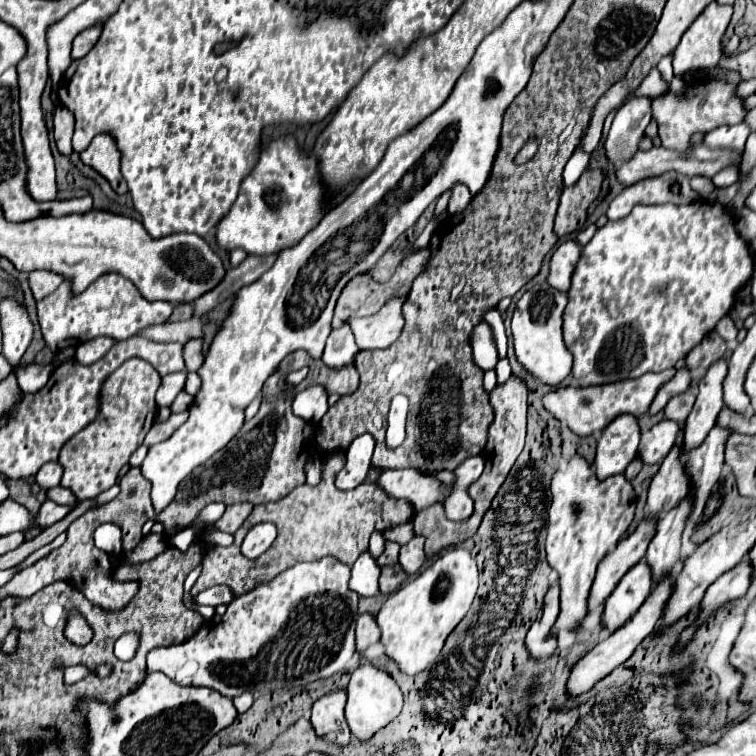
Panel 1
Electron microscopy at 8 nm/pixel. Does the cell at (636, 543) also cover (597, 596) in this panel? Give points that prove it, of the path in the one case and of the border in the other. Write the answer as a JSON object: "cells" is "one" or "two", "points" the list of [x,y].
{"cells":"one","points":[[606,572]]}

